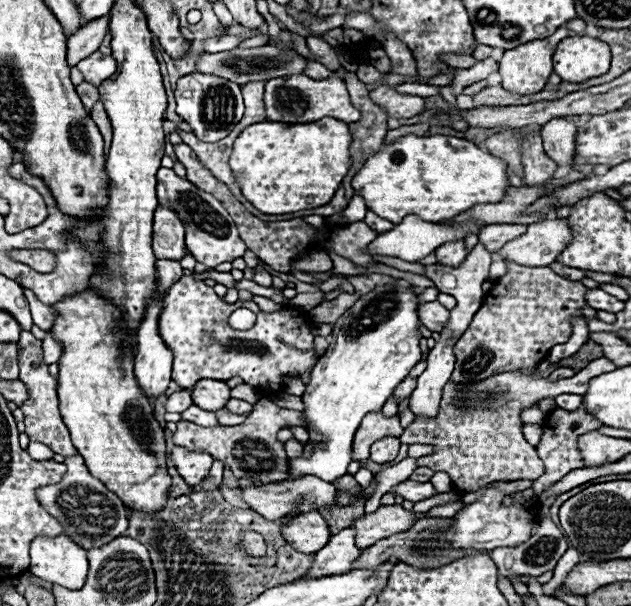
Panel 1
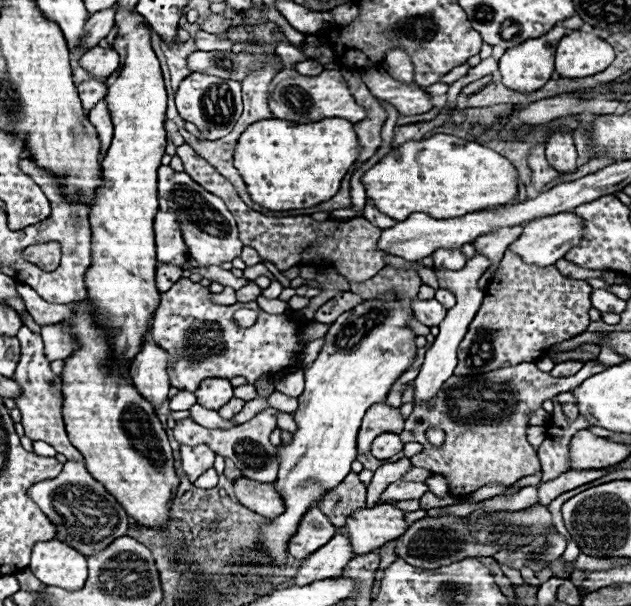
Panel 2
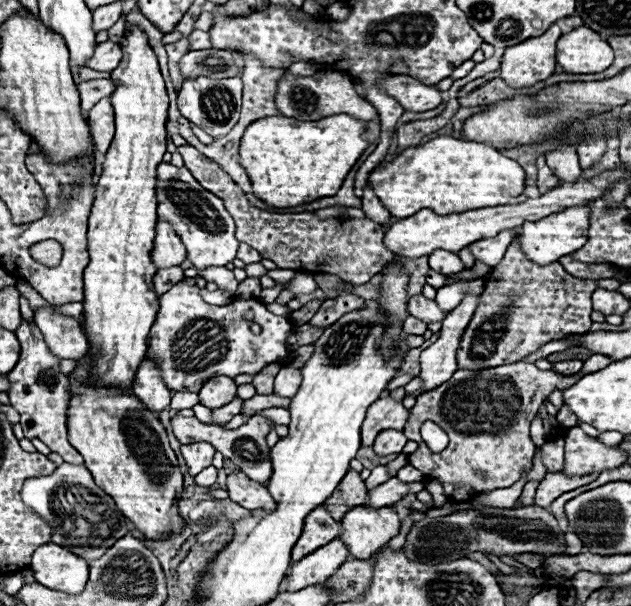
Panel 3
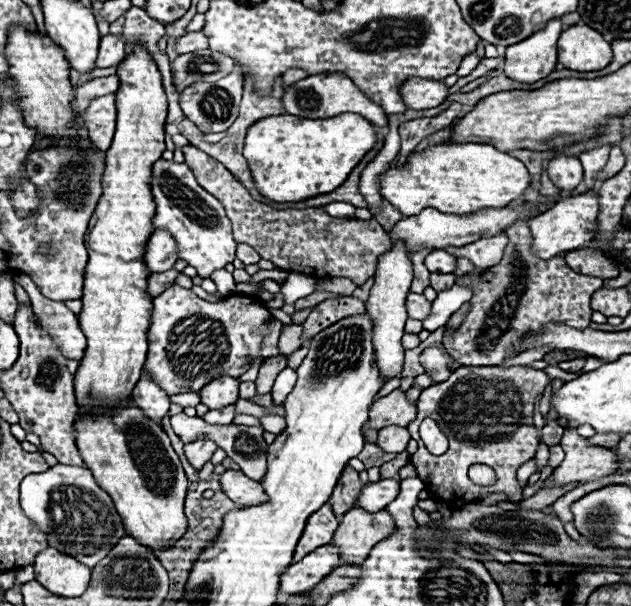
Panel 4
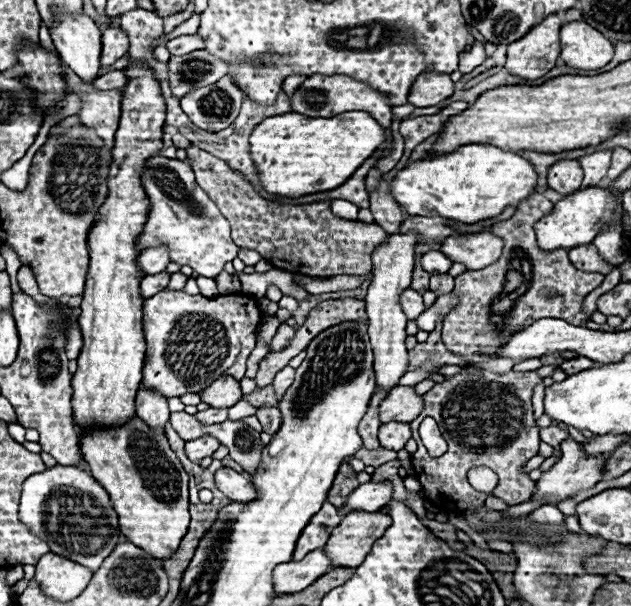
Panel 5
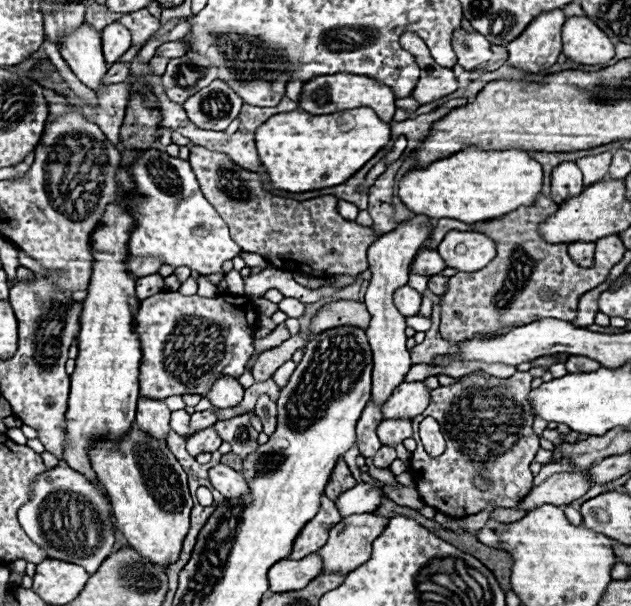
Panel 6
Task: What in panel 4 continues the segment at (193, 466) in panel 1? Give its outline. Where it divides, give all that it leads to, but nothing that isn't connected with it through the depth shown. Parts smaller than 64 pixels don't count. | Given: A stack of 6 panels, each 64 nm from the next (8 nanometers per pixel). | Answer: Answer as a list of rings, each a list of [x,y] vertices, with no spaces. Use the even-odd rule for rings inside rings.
[[[196,440],[190,444],[184,444],[184,454],[188,462],[194,466],[194,470],[200,470],[214,454],[216,444],[212,440]]]

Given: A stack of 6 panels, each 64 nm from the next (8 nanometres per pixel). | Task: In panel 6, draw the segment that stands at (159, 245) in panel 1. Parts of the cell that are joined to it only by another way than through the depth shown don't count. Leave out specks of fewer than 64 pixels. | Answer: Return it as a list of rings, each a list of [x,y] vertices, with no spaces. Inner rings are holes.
[[[146,256],[146,258],[128,258],[128,270],[136,276],[136,278],[142,278],[142,276],[150,276],[150,274],[158,274],[158,270],[162,268],[162,260],[156,258],[156,256]]]

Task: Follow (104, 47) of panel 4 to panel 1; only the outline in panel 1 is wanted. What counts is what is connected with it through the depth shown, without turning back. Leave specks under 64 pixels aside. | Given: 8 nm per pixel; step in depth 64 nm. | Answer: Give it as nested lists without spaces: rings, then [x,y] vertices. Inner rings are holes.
[[[100,52],[84,58],[84,62],[80,62],[78,70],[84,74],[84,80],[100,86],[104,80],[108,80],[114,72],[116,72],[116,60],[112,56],[104,56]]]

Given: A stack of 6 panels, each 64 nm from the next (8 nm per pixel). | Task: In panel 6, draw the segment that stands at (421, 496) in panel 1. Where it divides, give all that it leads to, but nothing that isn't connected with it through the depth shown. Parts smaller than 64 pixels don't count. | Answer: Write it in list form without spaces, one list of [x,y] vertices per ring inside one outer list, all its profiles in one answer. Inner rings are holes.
[[[360,482],[352,490],[340,494],[336,508],[342,516],[352,516],[360,512],[374,512],[380,506],[380,498],[384,498],[382,488],[372,486],[368,482]]]

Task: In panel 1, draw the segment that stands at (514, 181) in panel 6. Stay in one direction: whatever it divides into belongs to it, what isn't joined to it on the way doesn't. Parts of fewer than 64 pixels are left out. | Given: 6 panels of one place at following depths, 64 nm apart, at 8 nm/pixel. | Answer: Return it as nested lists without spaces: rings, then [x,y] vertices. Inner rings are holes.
[[[408,134],[366,156],[366,162],[352,178],[352,188],[364,198],[368,210],[392,224],[400,224],[408,214],[426,222],[440,222],[474,204],[500,202],[510,186],[506,172],[506,162],[480,150],[470,140],[442,134]]]

